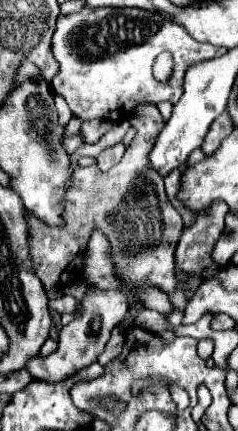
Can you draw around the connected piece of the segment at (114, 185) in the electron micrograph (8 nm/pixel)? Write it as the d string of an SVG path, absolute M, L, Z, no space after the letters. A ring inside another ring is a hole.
M138 105L130 115L130 125L138 131L138 135L128 145L122 161L108 173L100 173L96 165L74 169L74 185L66 193L66 223L62 227L48 227L34 215L28 215L30 255L34 259L36 275L46 289L68 281L68 273L76 267L74 263L84 257L86 243L94 227L100 227L108 235L116 275L126 283L126 287L156 285L166 293L176 287L174 249L184 231L184 223L166 197L162 177L154 173L154 169L150 169L150 161L146 161L154 147L154 137L158 137L158 129L166 123L156 105Z

